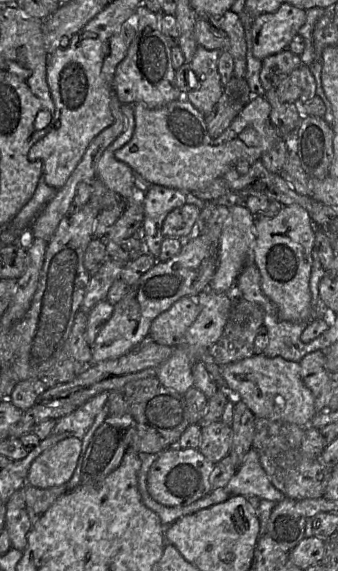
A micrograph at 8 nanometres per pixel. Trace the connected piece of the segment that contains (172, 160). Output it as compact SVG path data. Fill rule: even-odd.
M264 95L253 96L249 104L242 109L218 138L212 138L209 135L205 116L184 97L156 109L148 108L144 103L136 103L133 108L134 134L127 144L116 150L115 157L129 165L134 173L141 175L149 183L185 192L193 193L206 188L213 180L223 177L239 160L247 160L252 165L261 159L262 154L277 139L281 138L270 121L271 106Z

